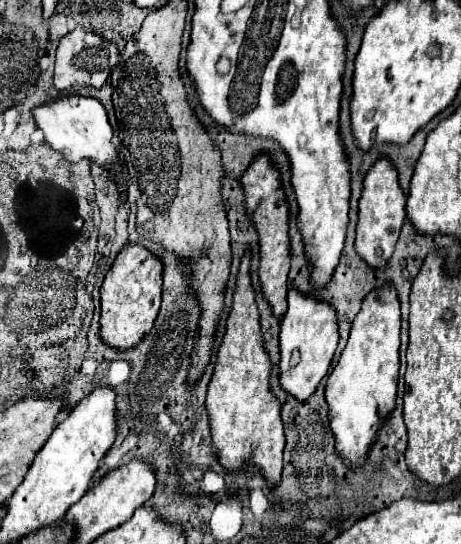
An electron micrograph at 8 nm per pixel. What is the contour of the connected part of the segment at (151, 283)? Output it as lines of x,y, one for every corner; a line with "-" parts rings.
128,242
116,256
112,268
108,270
104,284
100,288
102,298
102,318
100,318
100,334
102,340
118,350
126,350
136,346
146,332
154,326
156,314
160,310
162,298
162,258
144,246

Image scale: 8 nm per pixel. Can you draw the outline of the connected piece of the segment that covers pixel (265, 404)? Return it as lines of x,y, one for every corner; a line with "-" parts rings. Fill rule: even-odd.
250,250
244,252
238,274
236,290
230,314
226,318
226,330
222,344
216,354
214,374
206,392
206,408
212,422
214,452
220,464
234,472
246,464
260,466
266,476
266,486
276,488
282,472
282,418
280,400
270,390
270,356
264,348
264,338
260,334
260,314
256,304
256,294
250,280
-
246,458
246,460
244,460

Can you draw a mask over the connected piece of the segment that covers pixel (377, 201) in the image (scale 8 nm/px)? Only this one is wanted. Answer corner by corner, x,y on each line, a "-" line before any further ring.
378,158
364,176
364,190
360,198
360,220
356,228
356,252
372,268
384,266
394,252
400,228
406,218
406,194
398,182
398,170
388,158

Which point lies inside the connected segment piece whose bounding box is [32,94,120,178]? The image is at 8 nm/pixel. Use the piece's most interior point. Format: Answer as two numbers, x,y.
77,126

